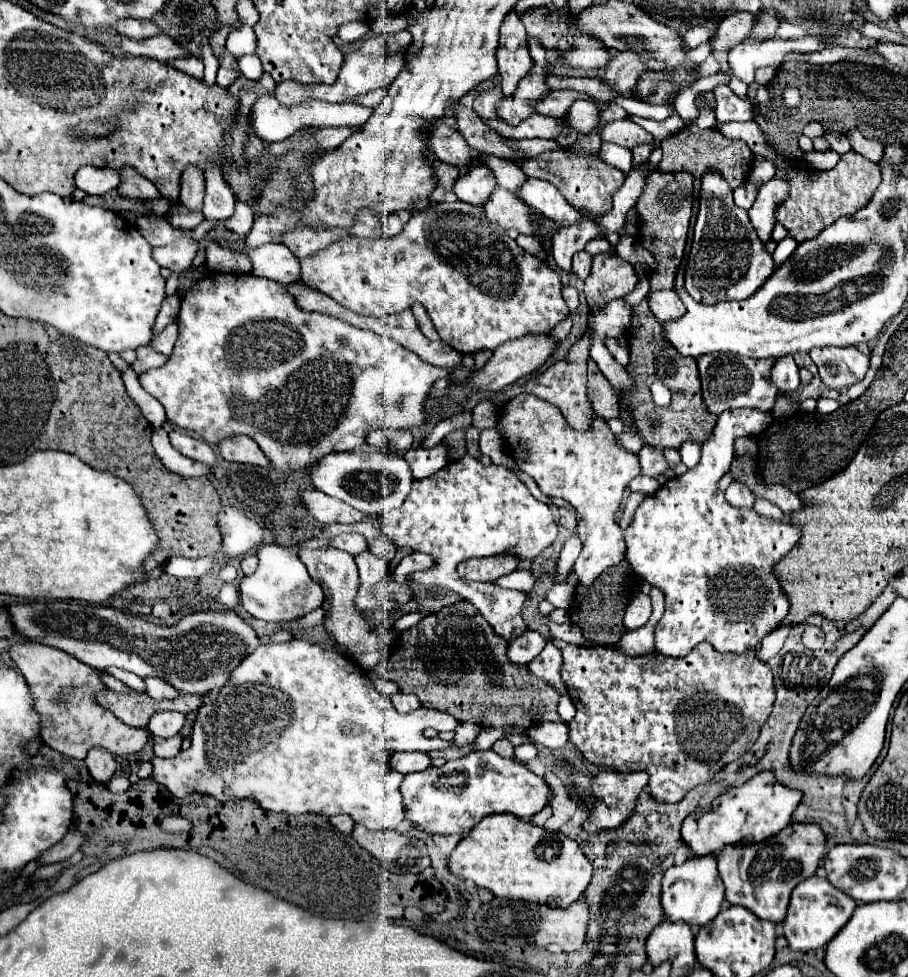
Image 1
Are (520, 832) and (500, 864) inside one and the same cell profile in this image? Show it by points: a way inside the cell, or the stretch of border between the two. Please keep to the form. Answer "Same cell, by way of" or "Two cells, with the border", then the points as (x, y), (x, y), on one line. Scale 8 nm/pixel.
Same cell, by way of (502, 852), (498, 864)

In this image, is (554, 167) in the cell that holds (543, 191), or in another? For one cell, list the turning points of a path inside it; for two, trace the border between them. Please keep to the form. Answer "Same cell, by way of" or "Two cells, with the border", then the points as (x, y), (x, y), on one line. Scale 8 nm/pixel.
Two cells, with the border (528, 177), (550, 182), (561, 192), (571, 206), (579, 210)

